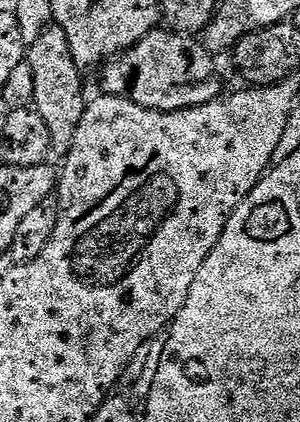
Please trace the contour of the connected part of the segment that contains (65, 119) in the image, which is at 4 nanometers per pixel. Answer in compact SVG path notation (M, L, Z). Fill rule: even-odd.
M56 23L46 27L36 42L28 46L26 62L35 77L34 109L47 123L51 151L60 158L65 157L70 152L72 138L88 102L82 88L82 70L72 58L63 28Z

